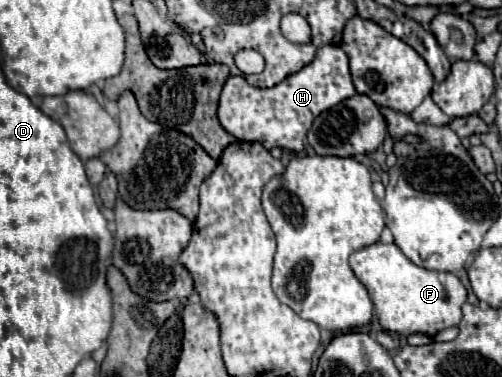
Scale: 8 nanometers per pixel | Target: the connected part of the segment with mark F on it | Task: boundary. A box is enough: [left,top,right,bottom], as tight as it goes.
[349,211,467,337]

